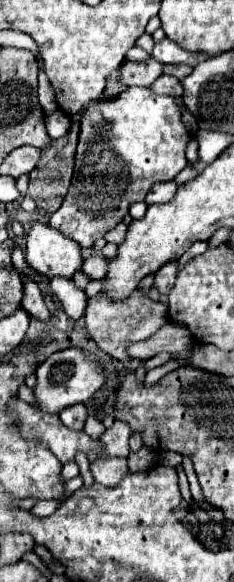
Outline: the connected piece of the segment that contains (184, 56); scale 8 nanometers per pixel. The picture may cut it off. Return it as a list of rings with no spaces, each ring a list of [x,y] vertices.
[[[167,37],[159,43],[155,43],[155,47],[151,51],[151,57],[157,59],[159,63],[189,63],[189,65],[197,65],[197,61],[207,59],[205,55],[199,55],[199,53],[193,55],[185,49],[179,49],[177,43],[167,39]]]

